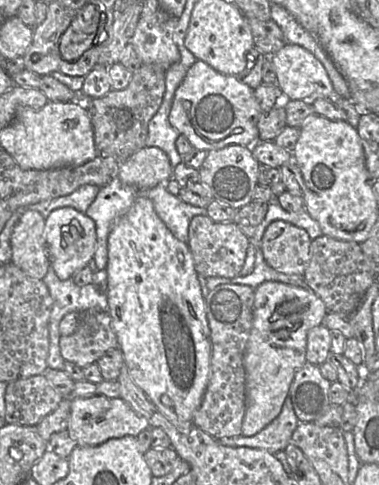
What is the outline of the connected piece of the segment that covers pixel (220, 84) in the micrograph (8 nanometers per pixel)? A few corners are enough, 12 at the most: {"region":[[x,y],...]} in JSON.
{"region":[[197,59],[169,122],[199,150],[259,142],[253,88]]}

